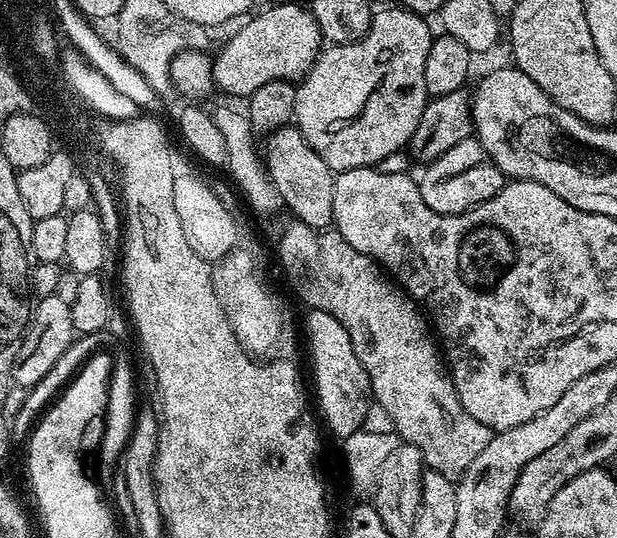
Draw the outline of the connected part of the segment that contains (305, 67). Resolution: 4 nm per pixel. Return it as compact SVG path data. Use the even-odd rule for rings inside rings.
M276 4L273 8L268 8L265 12L260 12L257 14L253 20L245 19L240 29L225 42L220 48L220 53L215 53L214 59L212 61L212 83L217 89L220 88L224 92L229 92L232 96L241 96L241 98L247 98L251 96L254 90L258 90L258 86L262 86L266 82L274 82L275 80L291 80L293 82L299 82L304 79L304 76L308 71L314 66L314 62L320 57L322 51L322 37L320 31L318 30L318 22L314 22L311 11L307 7L304 8L300 4Z

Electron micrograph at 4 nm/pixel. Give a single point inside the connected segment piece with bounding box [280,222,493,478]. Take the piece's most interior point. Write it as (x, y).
(407, 374)

